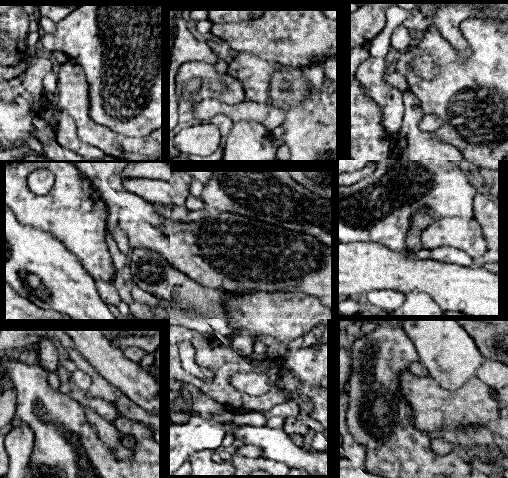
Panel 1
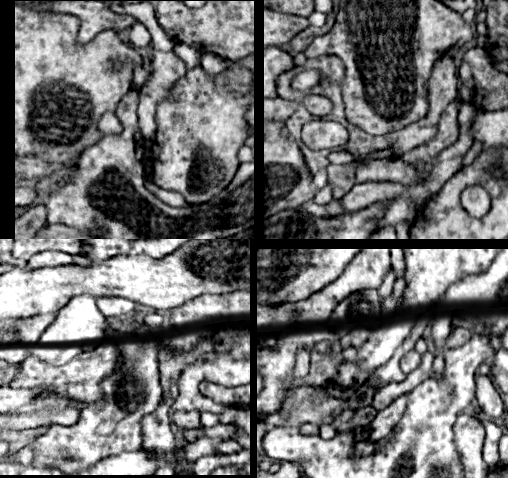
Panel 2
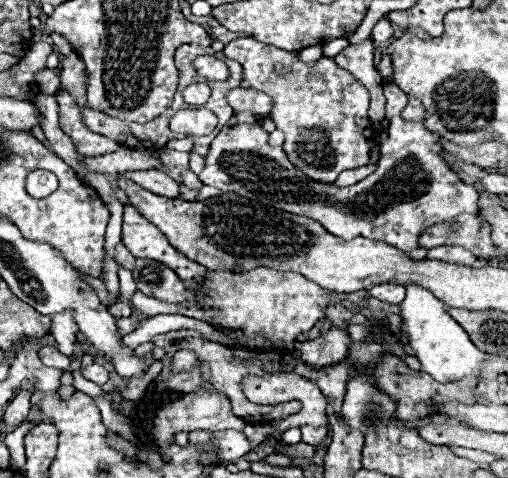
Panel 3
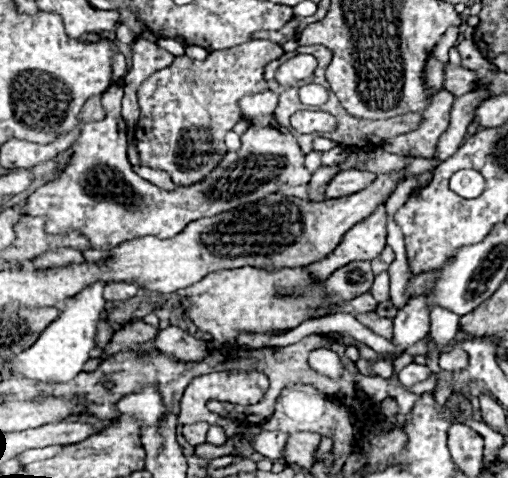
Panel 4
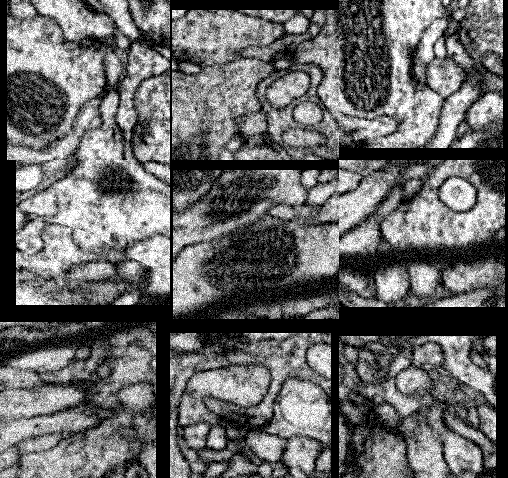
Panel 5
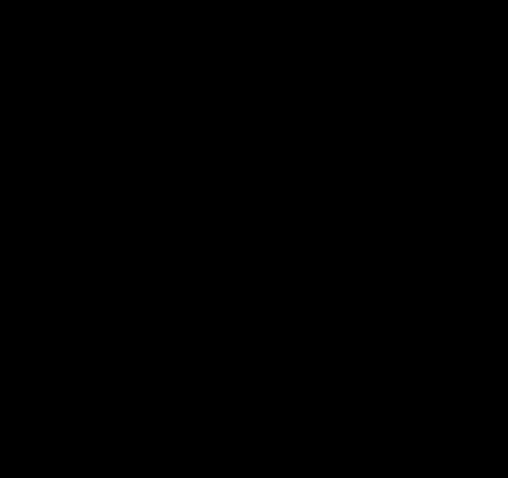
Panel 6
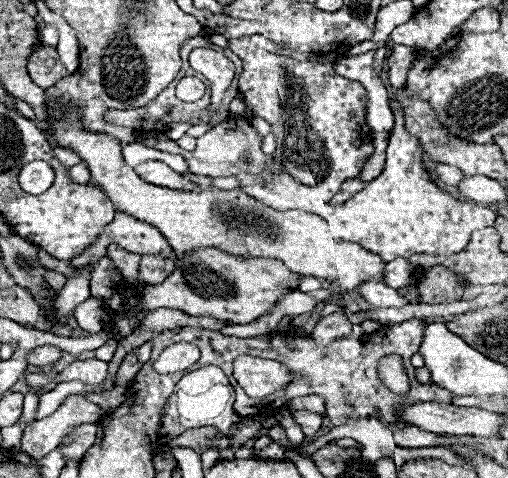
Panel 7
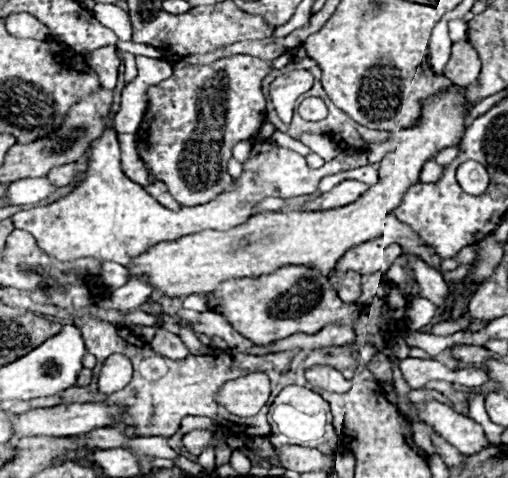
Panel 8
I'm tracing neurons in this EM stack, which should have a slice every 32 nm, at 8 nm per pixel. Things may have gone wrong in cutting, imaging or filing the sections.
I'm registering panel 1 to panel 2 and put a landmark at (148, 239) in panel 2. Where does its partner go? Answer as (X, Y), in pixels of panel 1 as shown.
(351, 224)

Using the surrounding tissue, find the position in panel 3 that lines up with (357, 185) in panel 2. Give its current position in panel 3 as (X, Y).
(160, 172)

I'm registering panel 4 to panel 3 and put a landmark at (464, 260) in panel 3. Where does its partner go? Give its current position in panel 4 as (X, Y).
(43, 260)

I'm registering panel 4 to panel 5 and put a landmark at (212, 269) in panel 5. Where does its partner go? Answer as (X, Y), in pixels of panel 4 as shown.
(216, 239)

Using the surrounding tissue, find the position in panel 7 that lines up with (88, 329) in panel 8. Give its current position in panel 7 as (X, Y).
(418, 327)

